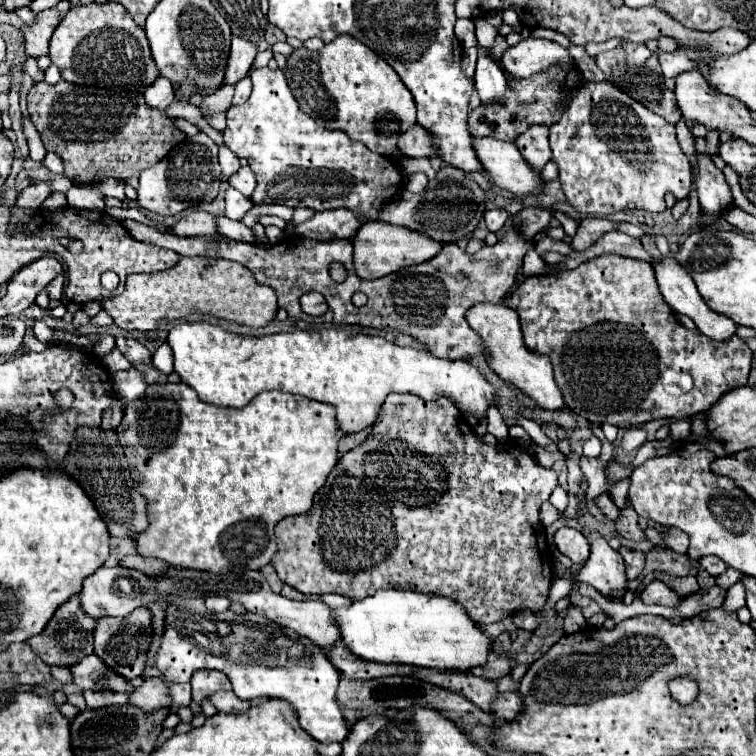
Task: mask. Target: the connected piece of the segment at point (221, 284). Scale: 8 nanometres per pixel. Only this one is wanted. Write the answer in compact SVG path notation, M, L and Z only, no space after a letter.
M181 256L173 268L155 274L129 274L125 292L103 300L103 310L107 310L113 322L125 330L157 330L191 312L213 314L257 328L269 324L277 316L277 296L273 288L257 284L243 264L203 256Z

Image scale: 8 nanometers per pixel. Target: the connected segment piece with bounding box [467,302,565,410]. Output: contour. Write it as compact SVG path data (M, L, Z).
M481 302L481 304L475 304L467 312L467 322L483 338L483 342L487 346L487 364L499 378L503 378L505 382L513 384L517 390L527 394L543 410L565 408L565 398L561 396L561 390L557 388L555 378L553 378L551 360L547 356L539 356L537 352L525 348L521 326L519 326L519 316L513 308L509 308L505 304Z

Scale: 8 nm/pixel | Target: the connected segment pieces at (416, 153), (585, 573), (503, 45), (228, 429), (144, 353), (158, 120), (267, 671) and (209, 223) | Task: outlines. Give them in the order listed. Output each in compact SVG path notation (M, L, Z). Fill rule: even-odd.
M415 124L413 128L409 128L407 132L403 132L399 136L397 146L401 148L401 152L409 158L431 158L437 156L437 150L431 148L433 146L433 138L429 136L429 132L425 132L425 128L421 128L419 124Z
M567 520L565 525L581 530L587 542L591 544L591 556L587 558L581 572L577 574L577 582L591 584L601 594L621 600L627 588L623 556L609 546L607 538L601 532L587 528L578 520Z
M497 36L495 44L491 48L485 48L485 50L489 50L489 56L493 56L493 60L497 60L497 64L501 64L501 56L507 48L509 48L509 44L507 44L505 36Z
M153 384L147 386L145 394L129 404L125 408L123 420L117 428L119 434L119 444L125 450L125 456L129 458L131 464L131 476L133 476L133 488L141 492L147 500L147 514L149 514L149 528L137 536L137 552L141 556L155 556L167 564L173 566L185 566L185 568L195 568L195 570L207 570L207 572L223 572L231 570L235 566L243 566L249 570L259 570L265 564L271 562L273 554L277 552L277 544L273 542L273 528L279 520L287 516L301 516L311 508L311 500L317 494L319 488L325 486L325 480L329 472L335 468L337 458L339 458L339 440L343 436L341 428L337 428L337 418L335 418L335 408L325 404L325 402L315 402L297 394L285 394L279 390L269 390L261 392L255 396L247 406L243 408L225 408L225 406L211 406L199 400L197 392L189 388L187 384Z
M117 338L117 348L133 366L147 366L151 362L151 352L133 338Z
M59 80L55 86L47 82L37 82L27 94L27 104L29 104L31 122L35 124L45 144L45 150L61 156L65 164L63 174L67 180L71 180L71 184L95 186L103 178L111 176L135 188L141 170L159 162L175 144L185 140L185 134L175 126L177 118L169 118L167 112L161 112L159 108L149 108L141 94L121 92L121 94L101 96L95 90L89 90L87 86Z
M203 598L169 604L165 622L165 636L155 664L167 682L189 682L195 670L215 668L229 676L233 692L241 700L263 696L289 700L297 710L301 728L315 740L331 744L343 742L349 736L349 724L335 698L339 672L311 640L305 640L289 628L277 626L259 614L233 614L229 610L209 614Z
M189 210L175 226L167 228L169 234L177 236L203 236L203 234L219 234L215 214L209 214L205 210Z

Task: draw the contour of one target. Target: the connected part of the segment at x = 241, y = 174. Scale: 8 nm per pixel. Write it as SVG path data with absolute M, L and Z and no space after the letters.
M243 166L243 168L239 168L231 178L229 178L229 184L235 188L235 190L239 190L243 196L251 196L253 194L253 190L255 190L255 176L253 176L253 170L249 168L249 166Z

